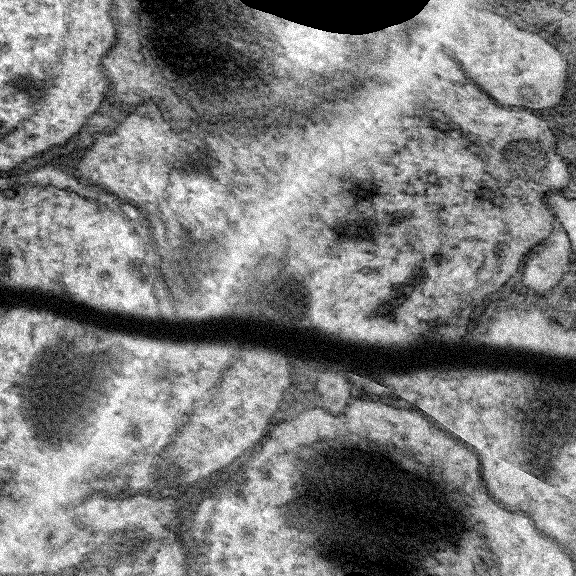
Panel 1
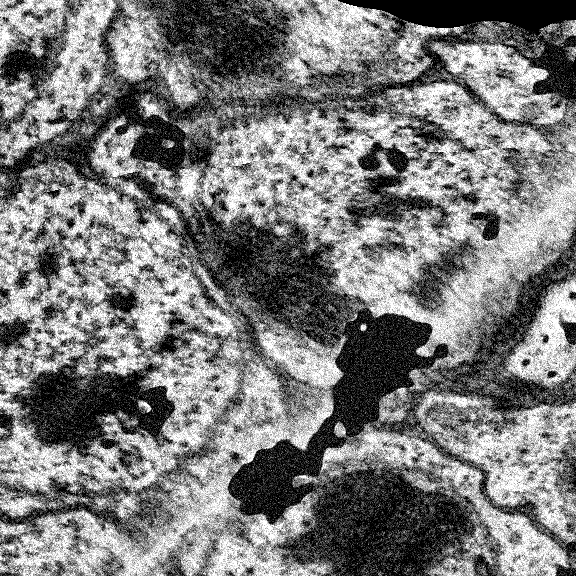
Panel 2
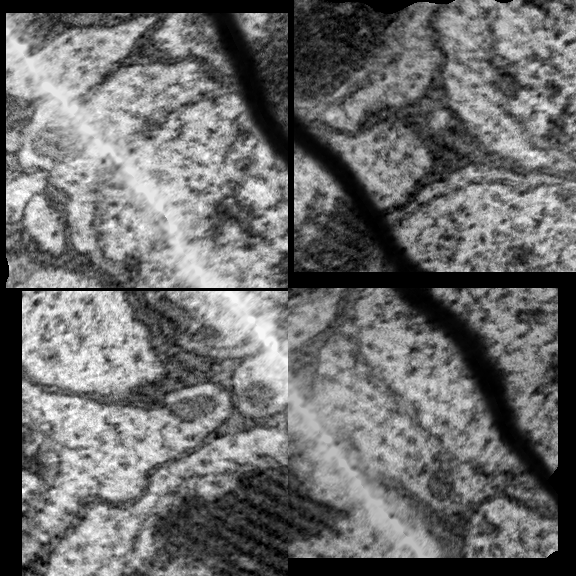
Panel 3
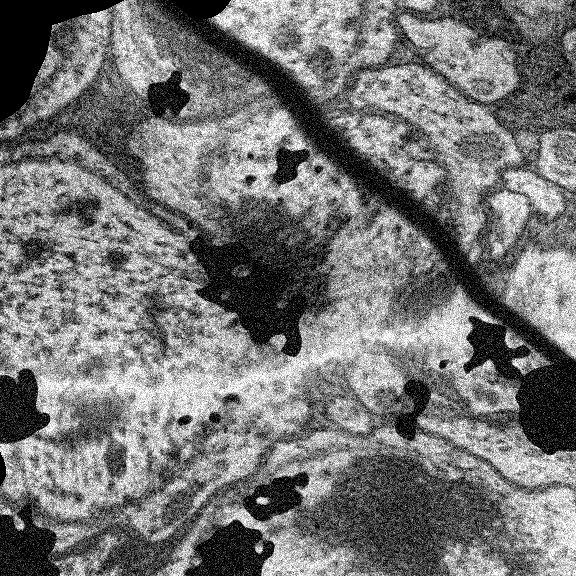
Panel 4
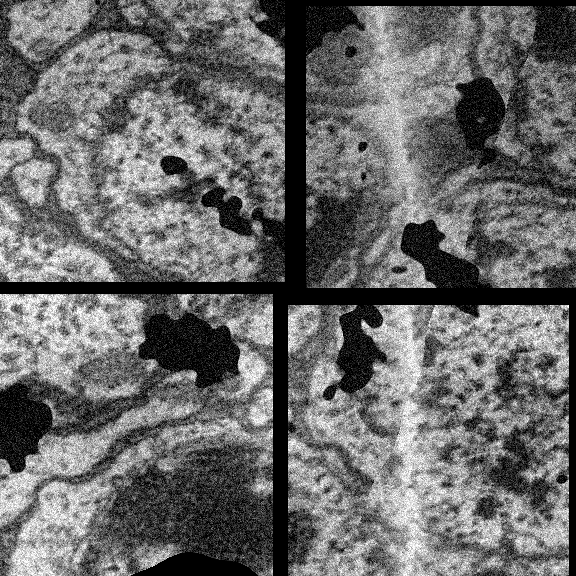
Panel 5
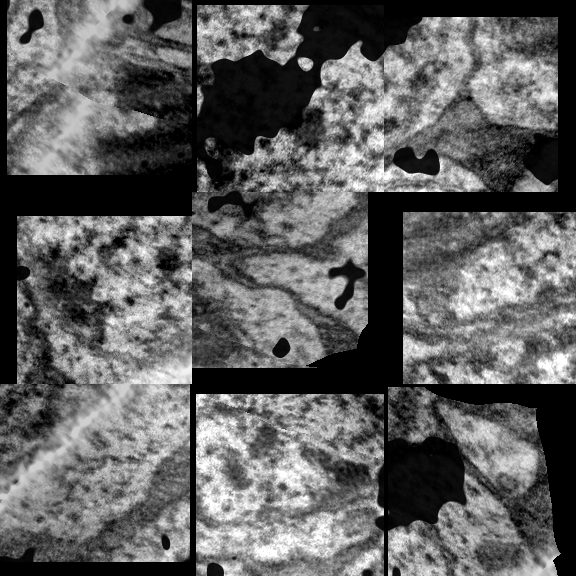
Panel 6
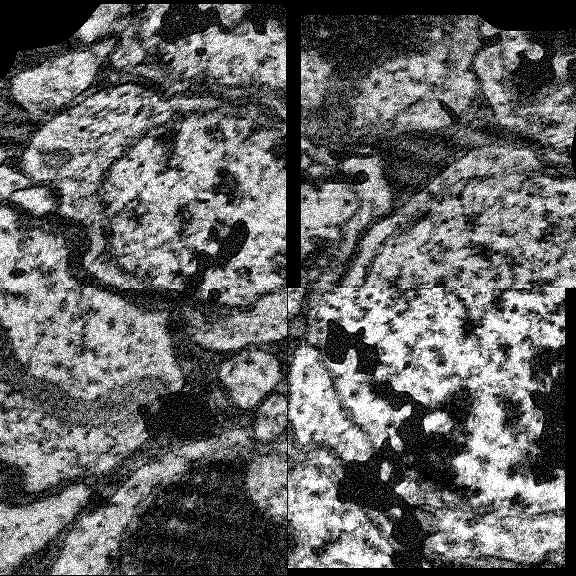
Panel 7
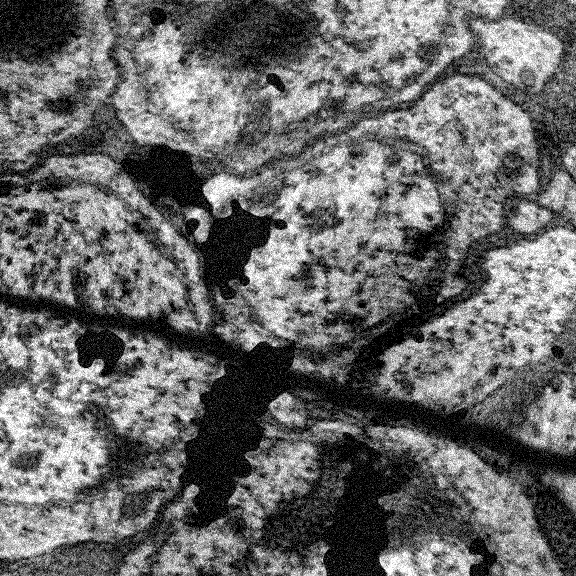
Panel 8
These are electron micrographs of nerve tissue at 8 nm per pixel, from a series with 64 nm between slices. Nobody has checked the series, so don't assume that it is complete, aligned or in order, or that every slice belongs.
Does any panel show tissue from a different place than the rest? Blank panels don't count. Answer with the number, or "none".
none

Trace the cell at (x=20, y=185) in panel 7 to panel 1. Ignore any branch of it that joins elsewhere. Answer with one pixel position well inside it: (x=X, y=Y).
(x=575, y=219)

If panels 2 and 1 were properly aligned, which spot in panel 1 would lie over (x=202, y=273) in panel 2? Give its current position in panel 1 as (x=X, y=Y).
(x=163, y=293)

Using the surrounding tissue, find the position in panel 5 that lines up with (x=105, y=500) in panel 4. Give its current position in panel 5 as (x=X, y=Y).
(x=499, y=539)

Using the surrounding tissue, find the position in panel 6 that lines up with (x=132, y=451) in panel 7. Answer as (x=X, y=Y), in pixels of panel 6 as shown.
(x=211, y=241)

